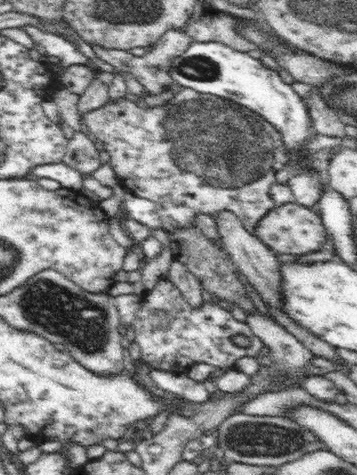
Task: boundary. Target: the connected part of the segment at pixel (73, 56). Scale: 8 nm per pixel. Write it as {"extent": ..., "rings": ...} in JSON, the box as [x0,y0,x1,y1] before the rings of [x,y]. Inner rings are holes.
{"extent":[23,26,89,76],"rings":[[[25,26],[23,28],[34,41],[44,46],[47,56],[53,55],[53,57],[59,57],[59,59],[61,59],[58,63],[58,68],[53,69],[58,76],[60,72],[65,69],[65,67],[69,67],[69,65],[75,65],[75,63],[89,65],[89,58],[77,50],[77,47],[67,39],[56,34],[45,33],[37,27]]]}

